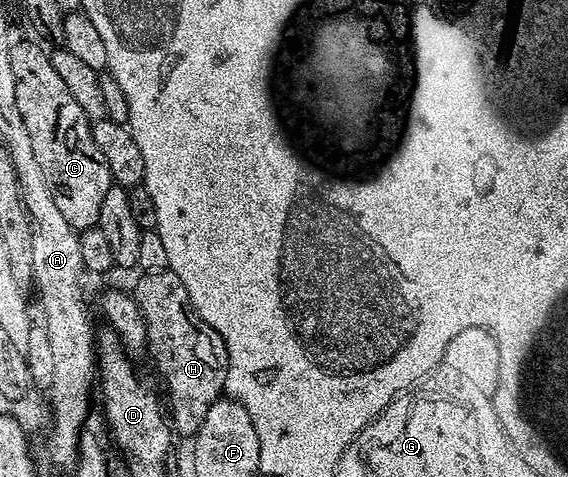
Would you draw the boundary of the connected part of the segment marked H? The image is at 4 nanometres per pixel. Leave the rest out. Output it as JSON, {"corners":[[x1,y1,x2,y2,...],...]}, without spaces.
{"corners":[[171,270,143,273,144,277,131,289,138,310,144,319,148,339,146,352,152,355,152,364,168,387,170,424,177,433,187,438,195,437,206,410,221,399,224,392,226,357,222,338,192,308,190,294,182,286,182,278]]}

